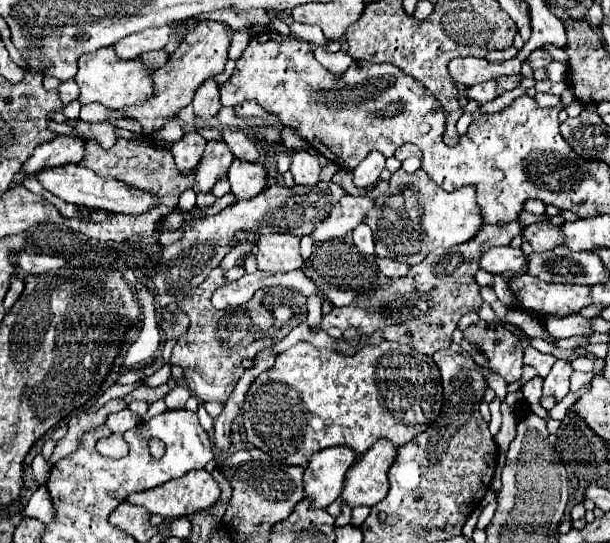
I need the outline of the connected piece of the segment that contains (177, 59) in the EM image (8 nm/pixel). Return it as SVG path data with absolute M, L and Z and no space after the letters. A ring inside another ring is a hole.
M213 20L199 22L199 26L195 26L195 30L191 30L191 34L187 34L181 46L173 52L169 62L163 68L155 70L153 96L147 102L123 108L121 112L137 120L145 130L151 130L151 134L159 132L167 124L169 116L175 116L181 108L185 108L193 100L199 84L203 84L207 78L213 78L225 70L229 46L231 46L231 36L229 36L227 24L213 22Z

